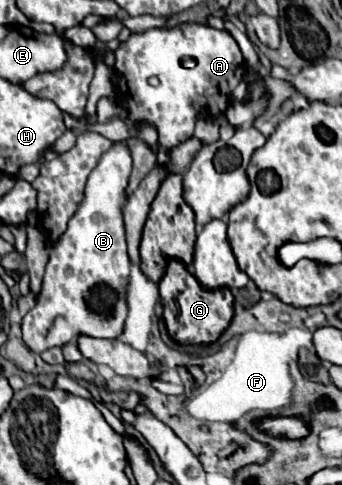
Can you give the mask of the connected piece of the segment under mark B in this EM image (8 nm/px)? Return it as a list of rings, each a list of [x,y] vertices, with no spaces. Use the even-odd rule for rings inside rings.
[[[128,138],[114,142],[112,148],[102,154],[102,158],[98,160],[98,166],[92,170],[86,182],[84,200],[80,202],[76,214],[70,218],[66,232],[52,244],[50,260],[46,264],[42,290],[36,298],[36,306],[28,310],[28,314],[22,318],[22,340],[36,354],[42,354],[44,350],[54,346],[64,346],[78,336],[112,340],[112,338],[118,338],[124,330],[124,322],[128,316],[126,288],[130,280],[130,256],[128,256],[128,244],[126,244],[126,226],[124,226],[122,206],[126,202],[126,188],[128,188],[128,178],[132,172],[132,154],[126,142]]]

